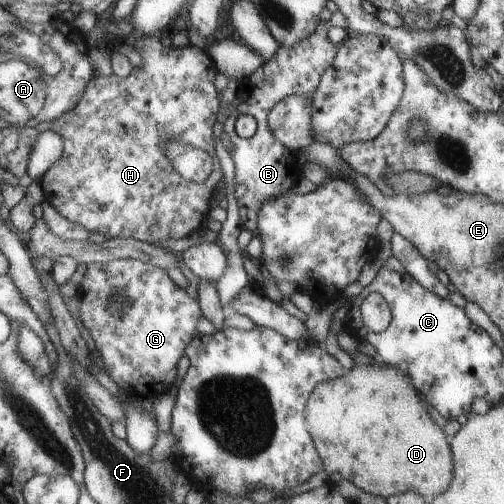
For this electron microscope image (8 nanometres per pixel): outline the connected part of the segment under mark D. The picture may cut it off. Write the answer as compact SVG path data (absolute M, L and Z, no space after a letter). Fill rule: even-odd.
M353 365L343 376L315 386L306 403L306 424L323 460L326 477L339 474L359 490L387 499L393 494L415 492L427 501L450 486L451 454L445 434L433 424L423 402L405 374L393 366Z

